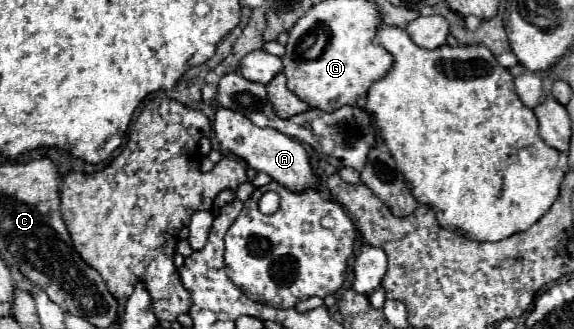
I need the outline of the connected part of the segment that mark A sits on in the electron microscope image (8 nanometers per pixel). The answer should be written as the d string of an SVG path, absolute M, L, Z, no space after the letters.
M227 108L217 110L213 130L215 130L215 136L221 144L221 148L243 158L251 168L269 174L273 180L283 184L287 190L305 192L309 188L319 186L317 176L313 174L311 162L309 162L309 154L299 140L289 138L287 134L273 130L273 128L259 128L247 116L233 112L233 110L227 110Z

